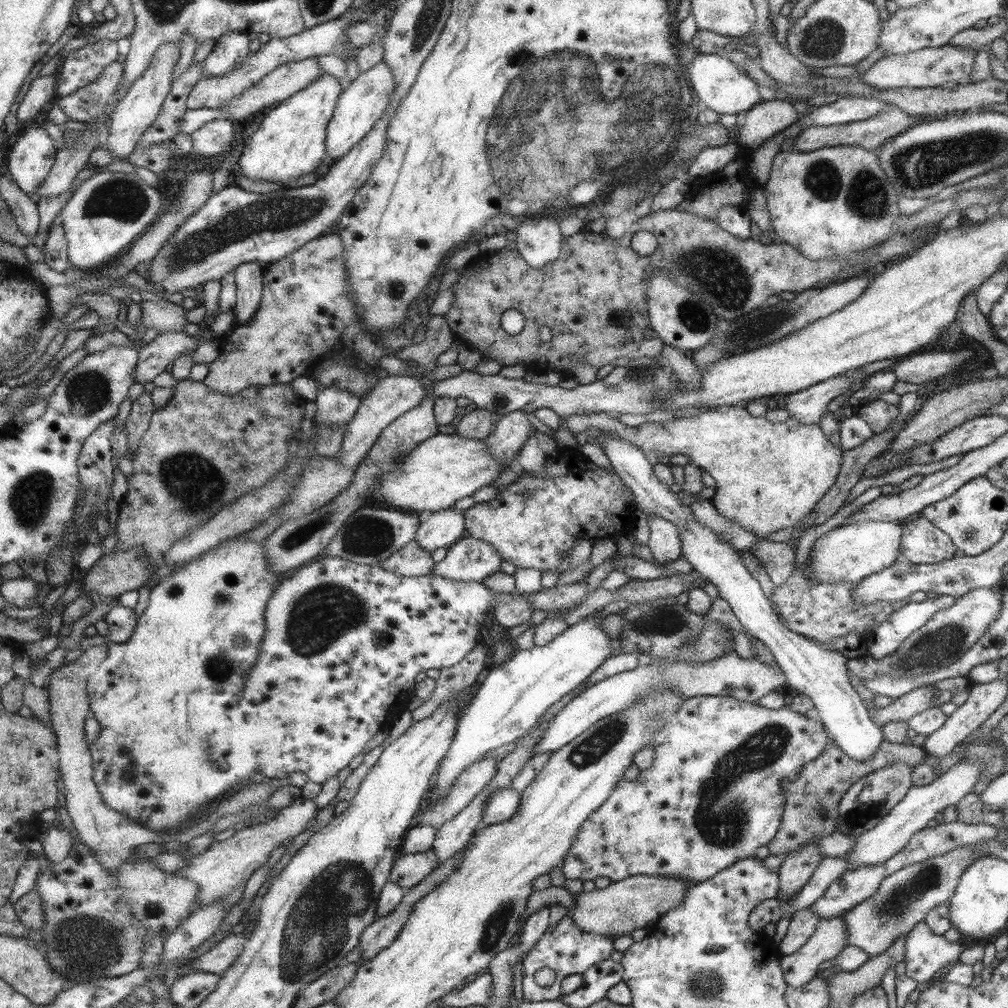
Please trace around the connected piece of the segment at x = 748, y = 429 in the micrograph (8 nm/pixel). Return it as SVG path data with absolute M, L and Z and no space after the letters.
M744 404L727 408L711 408L703 410L699 415L683 417L665 423L645 423L638 427L625 427L615 418L605 413L587 415L571 415L564 417L565 428L572 434L581 434L587 428L601 429L621 440L633 444L635 448L643 451L647 461L652 465L657 463L659 456L685 455L688 462L707 473L715 481L715 493L710 498L713 508L727 521L737 522L745 530L751 532L758 539L767 539L777 530L792 528L802 522L813 507L819 502L823 494L829 492L829 486L835 482L839 462L843 451L839 446L835 448L829 444L817 425L799 425L789 418L781 423L769 423L763 416L751 417L745 410Z

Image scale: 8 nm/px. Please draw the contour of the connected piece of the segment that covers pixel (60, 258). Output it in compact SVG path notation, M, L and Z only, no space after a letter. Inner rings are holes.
M62 224L51 225L47 232L44 249L44 262L57 272L65 272L72 268L68 255L68 240Z

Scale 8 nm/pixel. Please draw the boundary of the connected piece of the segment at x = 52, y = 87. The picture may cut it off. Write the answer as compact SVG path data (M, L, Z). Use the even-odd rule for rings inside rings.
M58 71L50 76L38 76L35 78L27 94L18 107L17 118L23 122L32 120L47 106L57 99L58 92Z

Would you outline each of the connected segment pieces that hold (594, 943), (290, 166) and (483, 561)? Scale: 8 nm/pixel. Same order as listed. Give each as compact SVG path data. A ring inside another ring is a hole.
M567 911L564 915L555 926L543 932L543 936L533 944L533 948L525 954L525 959L521 962L523 966L522 998L525 1001L557 1000L560 995L560 983L565 978L569 975L581 975L593 967L593 964L607 960L613 952L613 942L609 938L591 932L581 932L581 929L573 924ZM541 968L551 969L555 973L554 983L550 986L540 987L533 981L533 974Z
M325 73L289 100L264 111L265 117L258 129L245 141L237 172L254 182L282 184L315 172L327 155L328 126L343 91L339 79Z
M465 536L448 549L445 559L433 567L432 574L457 582L482 582L489 574L499 570L501 561L497 553L485 541L473 538L473 536Z

